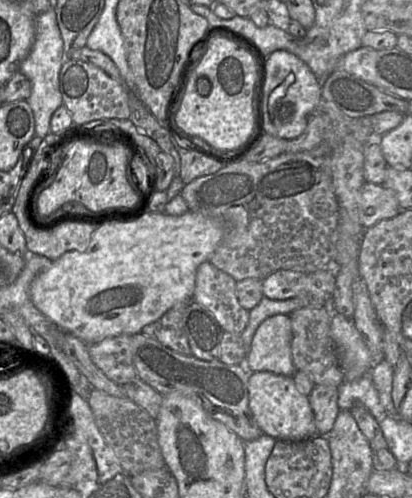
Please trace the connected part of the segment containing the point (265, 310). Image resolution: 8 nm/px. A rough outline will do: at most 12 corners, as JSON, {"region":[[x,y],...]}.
{"region":[[263,296],[249,311],[241,334],[246,352],[266,318],[290,315],[301,308],[297,297],[272,300]]}

